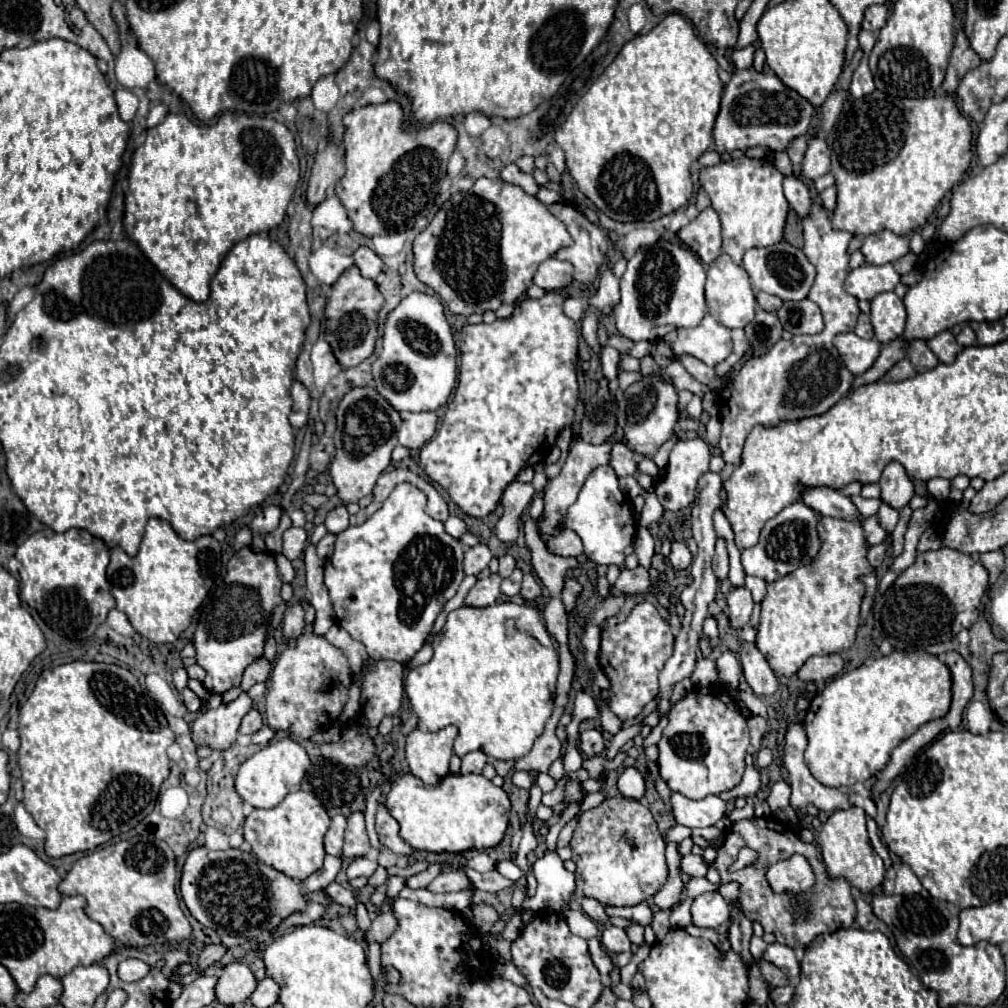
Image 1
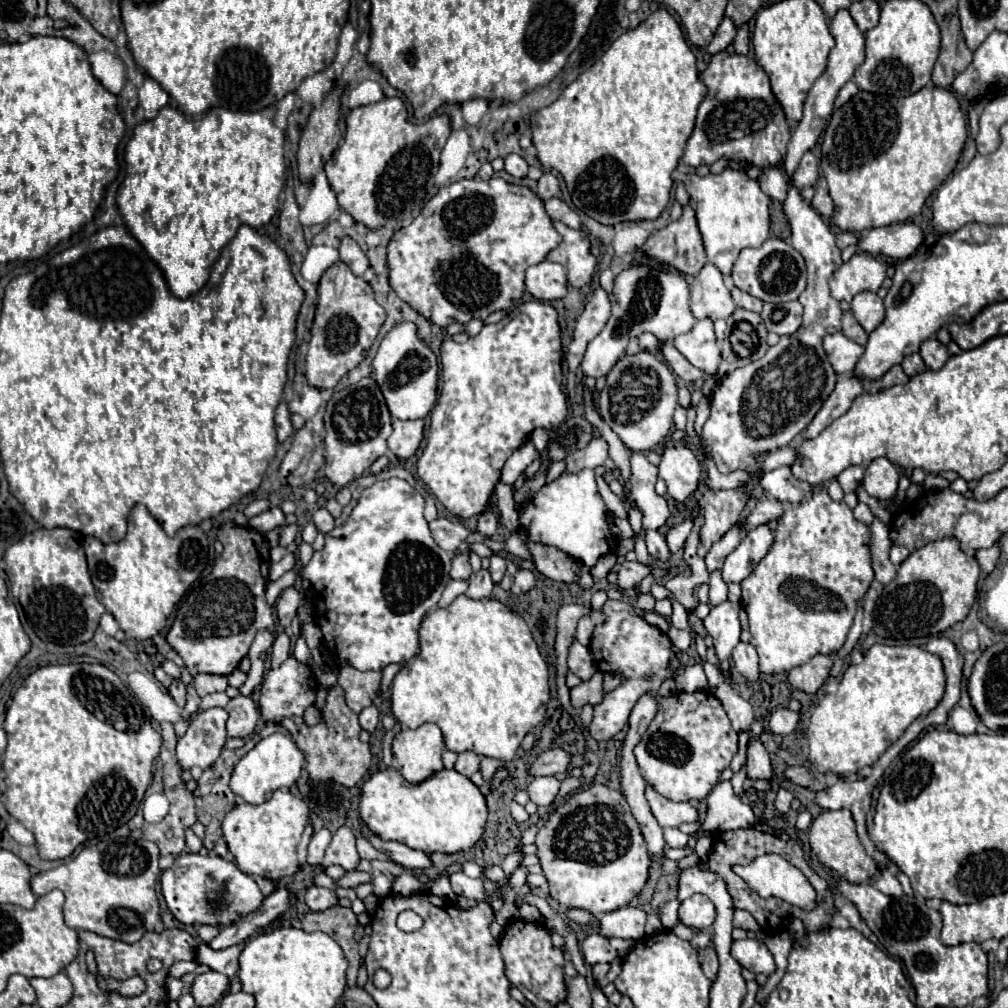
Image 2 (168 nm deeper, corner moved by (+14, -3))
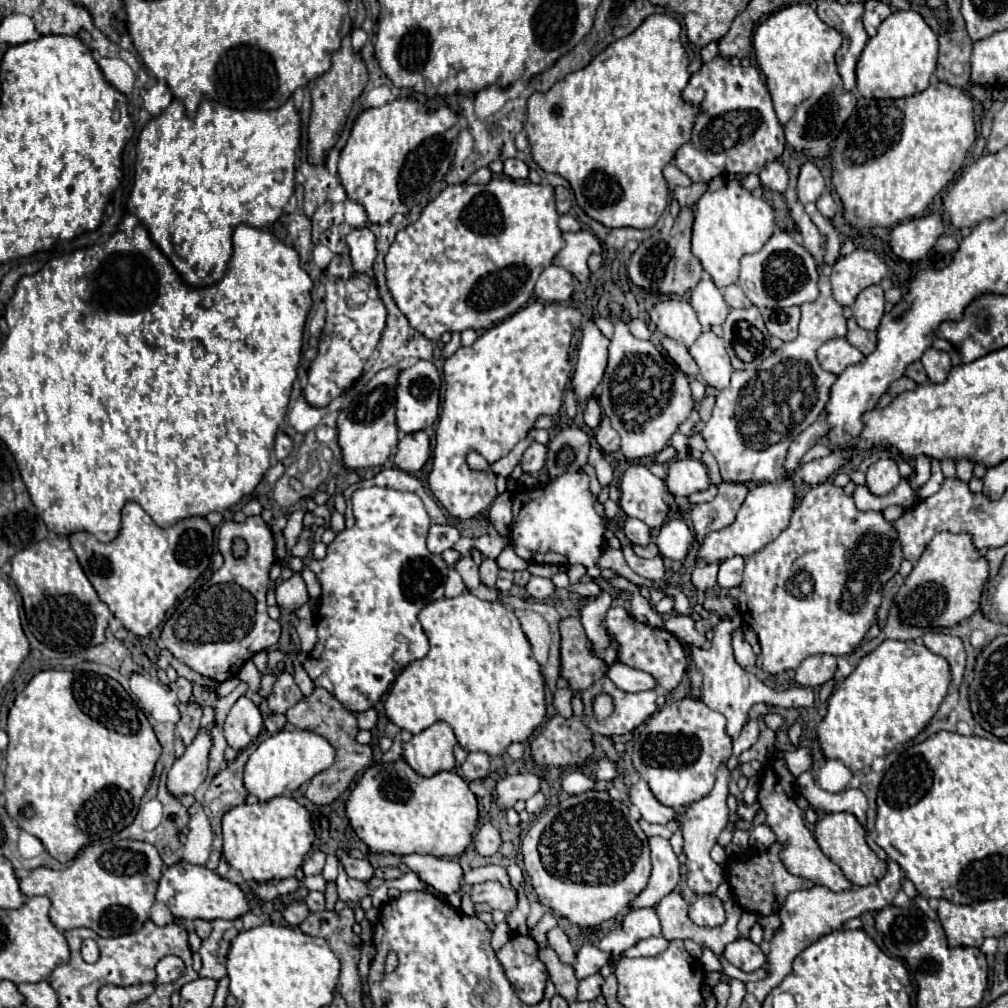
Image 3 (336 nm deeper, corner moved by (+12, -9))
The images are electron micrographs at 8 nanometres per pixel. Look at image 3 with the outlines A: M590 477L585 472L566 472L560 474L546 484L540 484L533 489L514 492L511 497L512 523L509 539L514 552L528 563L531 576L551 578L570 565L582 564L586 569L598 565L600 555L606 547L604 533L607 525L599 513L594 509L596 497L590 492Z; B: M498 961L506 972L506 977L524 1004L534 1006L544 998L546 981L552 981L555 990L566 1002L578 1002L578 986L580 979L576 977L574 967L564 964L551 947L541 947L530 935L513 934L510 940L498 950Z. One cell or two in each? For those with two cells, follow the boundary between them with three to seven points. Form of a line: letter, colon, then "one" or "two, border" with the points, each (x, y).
A: two, border (528, 563), (555, 563), (563, 568)
B: two, border (541, 947), (538, 954), (549, 978)

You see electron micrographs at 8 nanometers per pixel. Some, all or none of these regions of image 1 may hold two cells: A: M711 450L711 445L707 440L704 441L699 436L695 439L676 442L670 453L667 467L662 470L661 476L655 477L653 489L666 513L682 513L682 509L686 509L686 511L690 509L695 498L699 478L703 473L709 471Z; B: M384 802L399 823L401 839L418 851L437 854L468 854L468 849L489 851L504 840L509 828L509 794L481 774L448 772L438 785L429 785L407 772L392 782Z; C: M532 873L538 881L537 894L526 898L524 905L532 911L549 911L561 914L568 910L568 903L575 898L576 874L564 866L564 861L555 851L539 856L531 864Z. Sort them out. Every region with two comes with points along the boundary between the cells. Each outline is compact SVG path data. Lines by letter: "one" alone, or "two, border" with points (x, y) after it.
A: one
B: one
C: one

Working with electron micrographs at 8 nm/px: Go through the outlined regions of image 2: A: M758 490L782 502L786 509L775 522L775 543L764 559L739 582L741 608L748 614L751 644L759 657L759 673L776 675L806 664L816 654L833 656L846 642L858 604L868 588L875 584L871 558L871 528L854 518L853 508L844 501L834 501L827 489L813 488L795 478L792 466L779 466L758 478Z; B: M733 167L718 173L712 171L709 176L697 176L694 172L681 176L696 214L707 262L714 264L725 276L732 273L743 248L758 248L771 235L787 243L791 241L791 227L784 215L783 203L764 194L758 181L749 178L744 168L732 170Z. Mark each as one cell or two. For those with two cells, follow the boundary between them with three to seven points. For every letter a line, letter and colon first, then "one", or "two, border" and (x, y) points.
A: two, border (815, 489), (800, 501), (786, 506)
B: two, border (771, 199), (768, 206), (769, 230), (771, 234)

